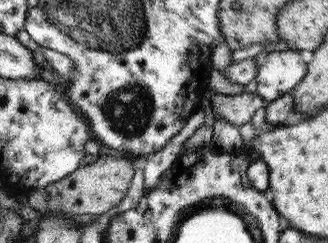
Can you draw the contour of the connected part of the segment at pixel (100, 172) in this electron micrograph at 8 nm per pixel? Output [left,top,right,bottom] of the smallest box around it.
[28,156,134,219]

